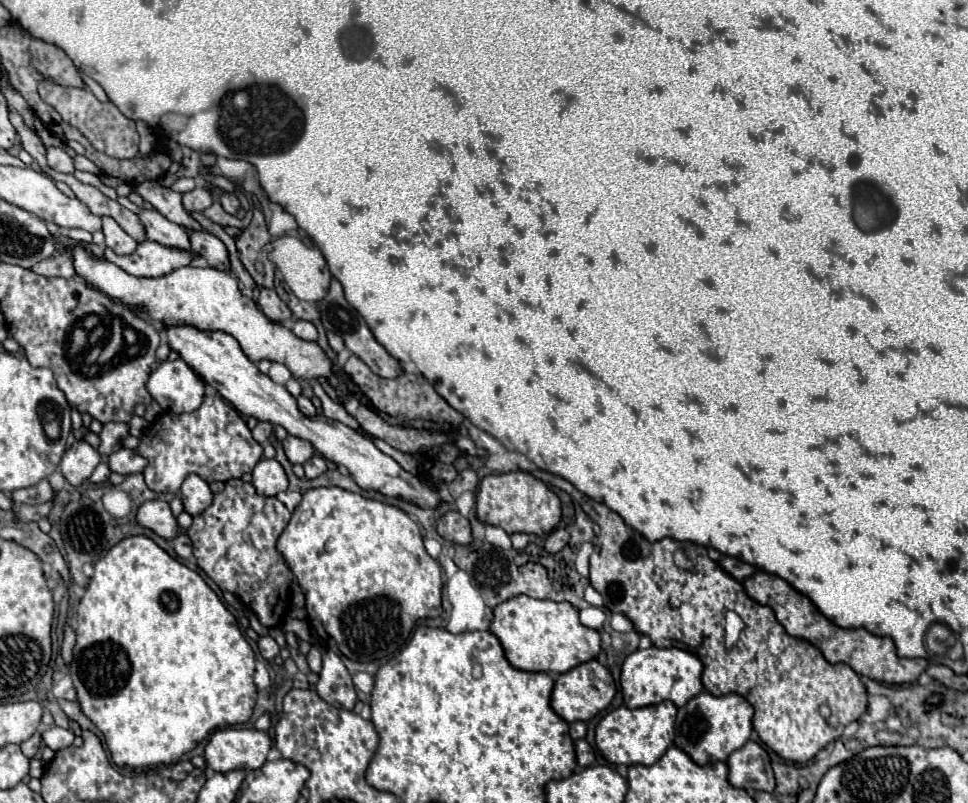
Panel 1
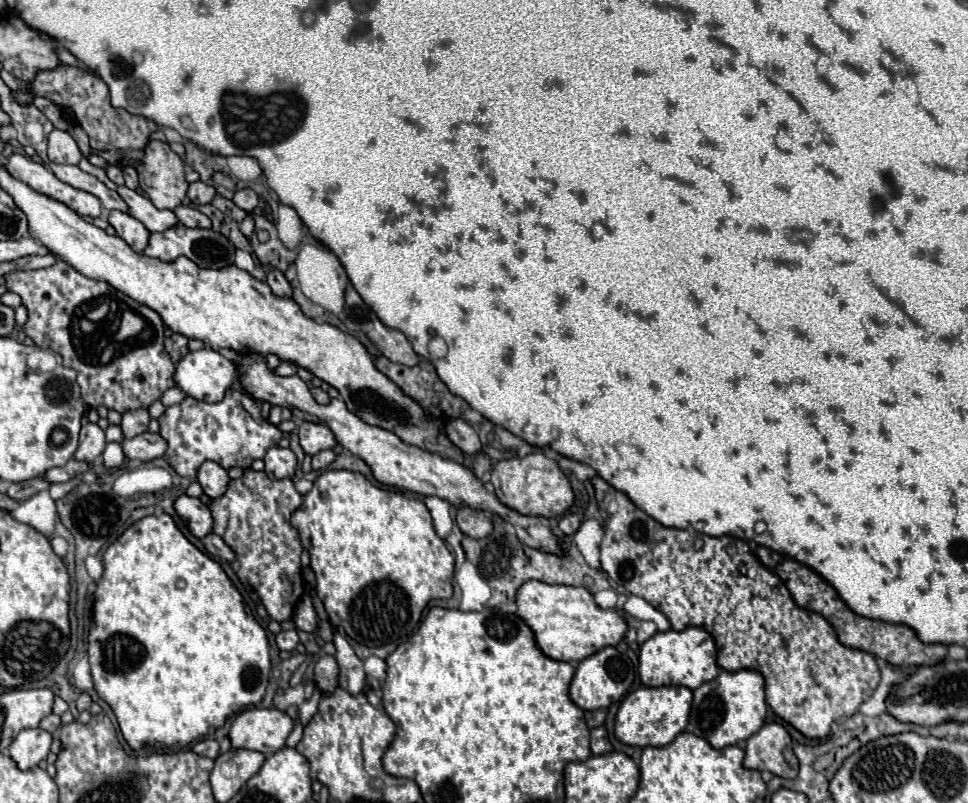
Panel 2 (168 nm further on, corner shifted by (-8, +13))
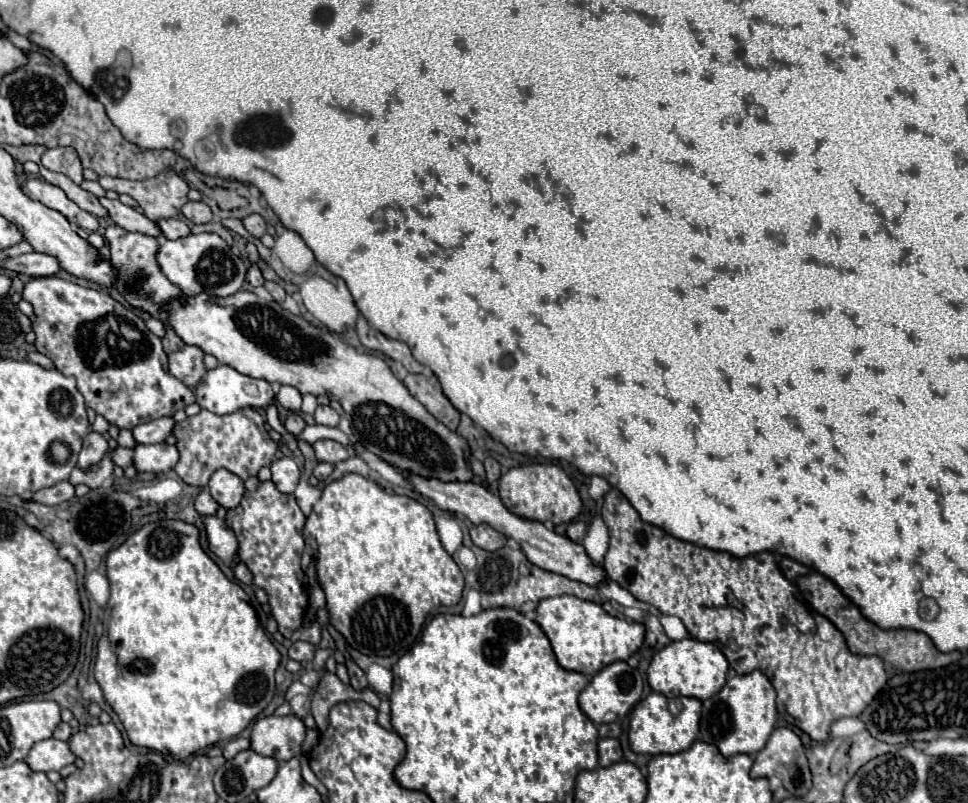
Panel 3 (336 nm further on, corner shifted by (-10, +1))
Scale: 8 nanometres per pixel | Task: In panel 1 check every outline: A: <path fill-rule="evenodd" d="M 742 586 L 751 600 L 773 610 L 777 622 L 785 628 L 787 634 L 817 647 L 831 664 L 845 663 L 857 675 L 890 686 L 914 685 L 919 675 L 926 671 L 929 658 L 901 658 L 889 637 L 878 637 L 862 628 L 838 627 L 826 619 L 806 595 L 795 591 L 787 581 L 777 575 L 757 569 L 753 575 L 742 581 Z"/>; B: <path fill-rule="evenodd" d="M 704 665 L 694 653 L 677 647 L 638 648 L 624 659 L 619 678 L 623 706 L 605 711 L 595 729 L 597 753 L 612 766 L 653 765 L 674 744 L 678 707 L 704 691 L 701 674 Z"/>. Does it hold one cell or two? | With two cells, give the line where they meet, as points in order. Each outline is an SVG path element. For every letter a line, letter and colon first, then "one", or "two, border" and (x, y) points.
A: one
B: two, border (623, 705), (629, 708), (636, 708), (669, 700), (677, 708)

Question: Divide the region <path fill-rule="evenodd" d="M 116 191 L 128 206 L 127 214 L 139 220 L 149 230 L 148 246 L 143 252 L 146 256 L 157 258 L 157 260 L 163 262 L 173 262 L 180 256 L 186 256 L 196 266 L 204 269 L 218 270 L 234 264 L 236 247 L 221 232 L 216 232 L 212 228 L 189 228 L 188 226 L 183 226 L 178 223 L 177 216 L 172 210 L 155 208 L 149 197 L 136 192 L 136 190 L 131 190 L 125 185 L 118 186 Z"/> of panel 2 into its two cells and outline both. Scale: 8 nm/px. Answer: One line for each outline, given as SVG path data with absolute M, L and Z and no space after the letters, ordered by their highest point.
M118 186L117 194L128 206L127 214L143 223L149 233L158 233L178 224L177 216L172 210L159 210L153 206L149 197L142 195L136 190L124 186Z
M178 223L163 232L150 233L148 246L143 253L163 262L173 262L180 256L186 256L198 267L218 270L234 264L235 250L233 243L221 232L216 232L212 228L189 228Z

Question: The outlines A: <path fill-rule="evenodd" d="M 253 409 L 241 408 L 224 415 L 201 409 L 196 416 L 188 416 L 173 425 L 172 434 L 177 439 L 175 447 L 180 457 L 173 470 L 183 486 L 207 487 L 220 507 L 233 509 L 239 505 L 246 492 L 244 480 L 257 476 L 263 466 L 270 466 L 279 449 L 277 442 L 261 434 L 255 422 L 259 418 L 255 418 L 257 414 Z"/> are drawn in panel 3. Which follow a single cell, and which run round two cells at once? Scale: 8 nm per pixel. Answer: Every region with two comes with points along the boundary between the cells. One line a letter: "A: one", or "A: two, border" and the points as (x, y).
A: two, border (243, 480), (235, 473), (221, 467), (208, 478), (207, 486)

